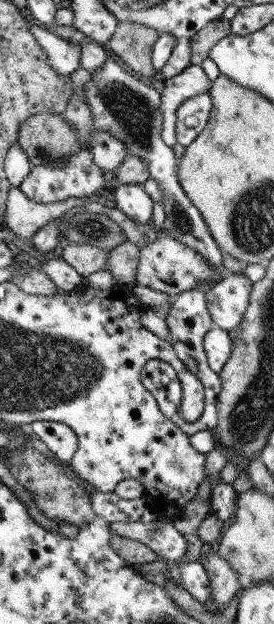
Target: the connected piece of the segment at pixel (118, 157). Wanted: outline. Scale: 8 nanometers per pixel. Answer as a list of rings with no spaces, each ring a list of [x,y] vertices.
[[[101,131],[95,133],[90,141],[90,152],[92,153],[93,161],[104,170],[104,172],[115,170],[119,163],[125,159],[127,151],[125,145],[113,137],[113,133],[109,131]]]

